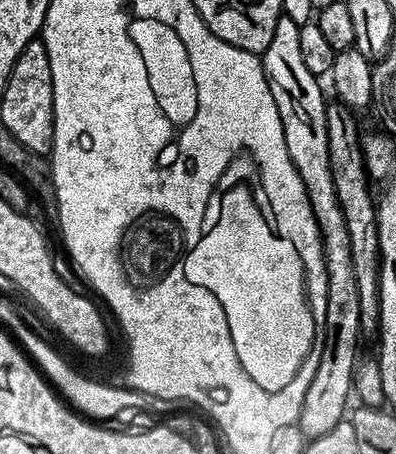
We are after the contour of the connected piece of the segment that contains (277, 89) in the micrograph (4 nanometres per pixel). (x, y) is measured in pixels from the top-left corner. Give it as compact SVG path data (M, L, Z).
M282 16L276 22L276 30L272 34L272 42L268 42L268 50L260 53L262 69L266 75L268 90L272 90L272 98L276 102L276 110L280 114L280 122L284 130L284 142L288 146L288 158L292 158L292 166L300 174L304 182L310 209L312 210L318 229L322 235L322 253L326 258L326 309L324 310L324 342L320 354L320 366L316 366L316 374L312 374L312 383L308 386L308 394L304 396L304 406L298 415L297 427L302 428L306 438L320 434L328 434L332 426L336 426L347 415L346 399L352 396L354 386L354 370L360 359L358 340L363 339L360 326L360 289L356 286L356 273L352 270L352 242L348 240L348 225L344 220L344 210L340 210L340 202L336 196L336 182L332 178L332 166L328 158L328 118L326 117L327 97L322 97L319 77L308 70L300 51L300 26L292 22L292 18Z

